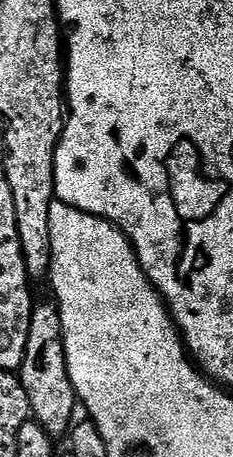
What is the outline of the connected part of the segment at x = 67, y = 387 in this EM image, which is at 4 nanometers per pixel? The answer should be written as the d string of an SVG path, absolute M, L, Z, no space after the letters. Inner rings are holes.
M34 303L31 326L27 330L27 350L19 369L21 385L27 394L27 402L32 419L47 430L54 438L68 437L75 423L73 411L78 411L77 391L71 386L67 370L67 354L63 342L61 309L56 303Z

